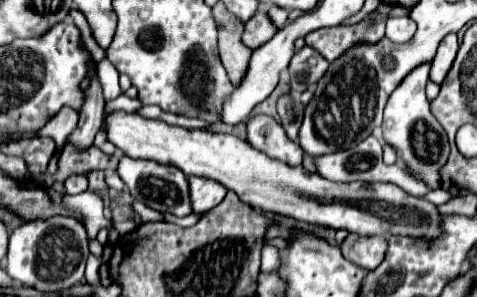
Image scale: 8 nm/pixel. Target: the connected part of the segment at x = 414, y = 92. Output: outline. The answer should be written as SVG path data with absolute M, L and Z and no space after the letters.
M421 63L403 79L403 83L393 91L387 101L385 117L383 117L383 139L385 143L393 145L399 153L403 163L417 173L417 179L423 179L431 189L439 187L439 167L445 165L449 157L449 143L447 133L439 125L439 121L429 111L429 101L425 97L425 85L429 79L431 63Z

